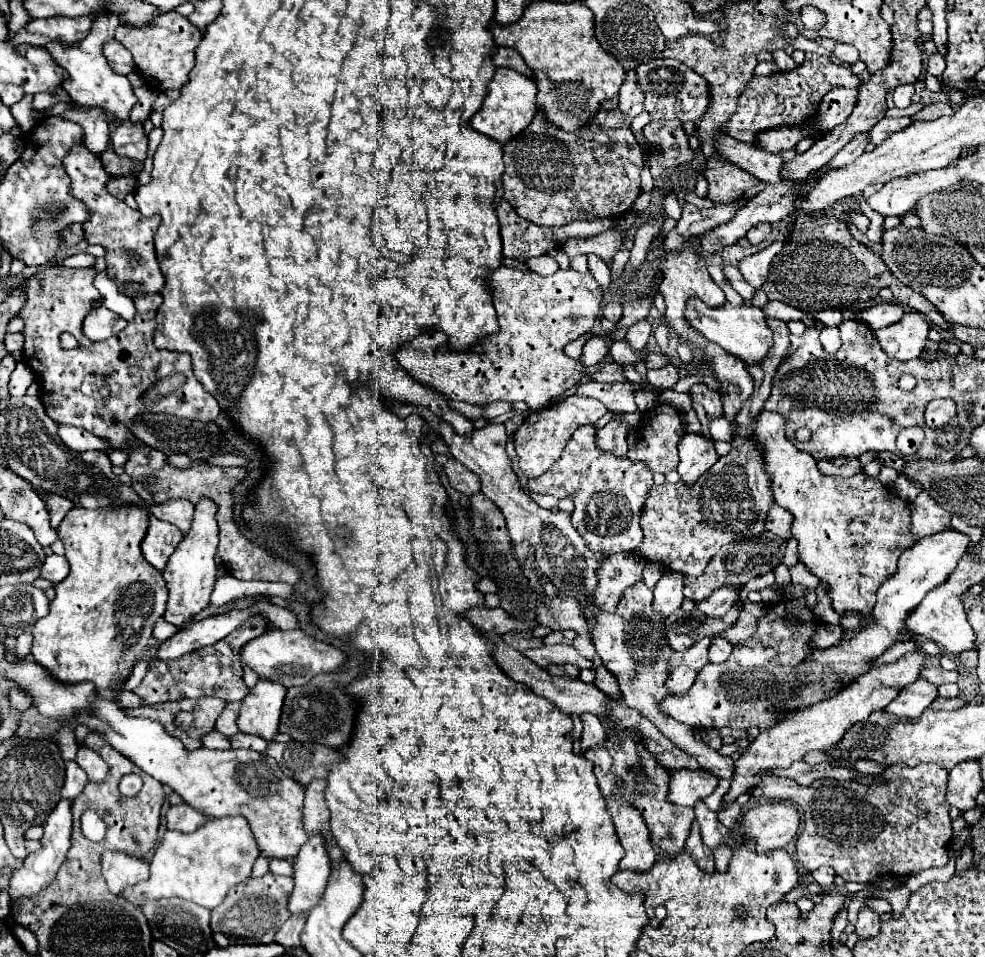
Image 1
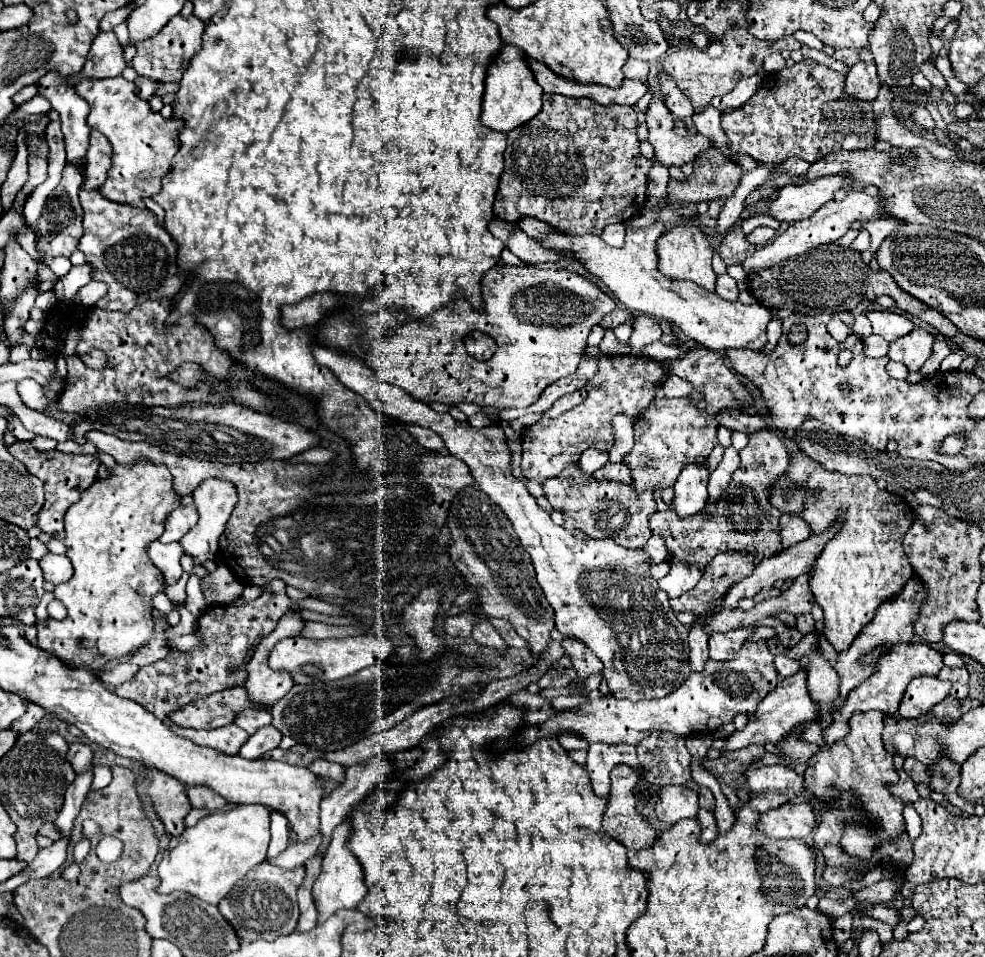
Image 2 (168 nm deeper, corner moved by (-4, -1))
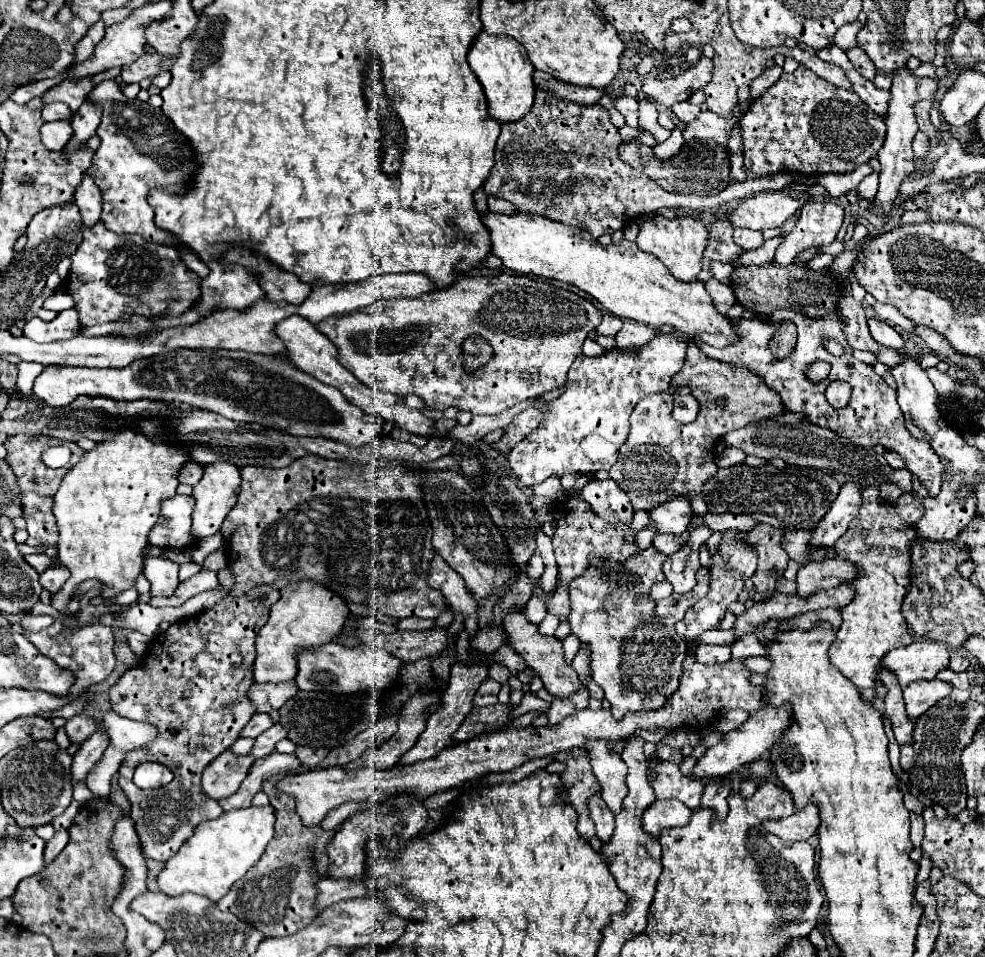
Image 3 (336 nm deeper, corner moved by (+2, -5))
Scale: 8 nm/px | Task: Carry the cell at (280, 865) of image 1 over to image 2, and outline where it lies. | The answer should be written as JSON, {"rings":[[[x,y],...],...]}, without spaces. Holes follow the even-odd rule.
{"rings":[[[280,812],[272,814],[270,832],[272,832],[272,840],[270,840],[270,846],[268,846],[268,858],[276,858],[290,844],[290,840],[288,840],[288,822]]]}

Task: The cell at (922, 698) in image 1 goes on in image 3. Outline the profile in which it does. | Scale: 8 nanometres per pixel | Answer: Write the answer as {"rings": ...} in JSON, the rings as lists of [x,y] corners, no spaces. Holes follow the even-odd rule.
{"rings":[[[938,678],[910,682],[904,688],[904,702],[906,702],[908,716],[916,720],[930,706],[934,706],[940,698],[946,698],[950,692],[952,692],[952,684],[950,682],[942,682]]]}

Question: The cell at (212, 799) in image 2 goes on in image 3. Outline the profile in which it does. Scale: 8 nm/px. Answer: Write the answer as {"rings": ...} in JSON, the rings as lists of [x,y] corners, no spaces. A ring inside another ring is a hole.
{"rings":[[[226,750],[224,754],[220,754],[220,758],[212,760],[204,768],[204,776],[202,776],[204,794],[214,800],[232,796],[240,788],[240,782],[246,778],[252,762],[254,758],[250,758],[250,754],[238,756]]]}

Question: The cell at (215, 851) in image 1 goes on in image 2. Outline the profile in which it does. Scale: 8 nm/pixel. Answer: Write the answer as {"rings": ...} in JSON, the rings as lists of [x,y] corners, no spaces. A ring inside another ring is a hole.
{"rings":[[[244,804],[228,812],[214,812],[174,838],[174,846],[158,866],[162,880],[158,892],[170,894],[180,890],[216,906],[248,870],[266,860],[264,850],[268,850],[268,842],[270,810],[266,806]]]}

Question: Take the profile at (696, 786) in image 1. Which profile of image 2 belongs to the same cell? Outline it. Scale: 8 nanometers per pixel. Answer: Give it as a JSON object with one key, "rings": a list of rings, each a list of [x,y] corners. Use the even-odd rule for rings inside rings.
{"rings":[[[662,786],[658,790],[660,802],[656,804],[658,820],[666,824],[676,824],[684,818],[694,818],[698,814],[698,792],[686,786]]]}

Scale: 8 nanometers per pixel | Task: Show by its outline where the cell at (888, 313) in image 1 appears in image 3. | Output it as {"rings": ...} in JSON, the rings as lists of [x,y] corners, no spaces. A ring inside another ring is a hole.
{"rings":[[[868,318],[868,328],[870,328],[870,334],[872,338],[882,344],[882,346],[888,346],[888,348],[894,348],[894,350],[902,350],[904,346],[904,340],[902,336],[888,324],[884,324],[882,320],[878,318]]]}

